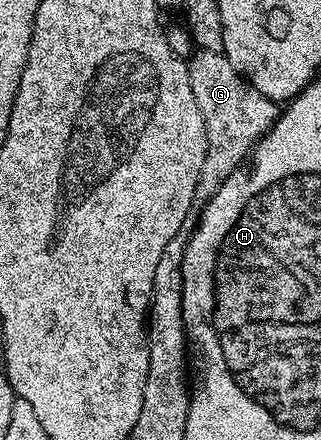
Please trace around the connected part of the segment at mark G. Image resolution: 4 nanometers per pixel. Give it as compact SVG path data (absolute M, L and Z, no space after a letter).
M196 51L194 55L187 65L189 86L193 86L193 98L197 98L197 110L201 110L207 135L205 162L201 162L195 199L206 202L225 178L229 178L229 174L251 155L259 139L275 124L281 108L251 85L222 52Z

